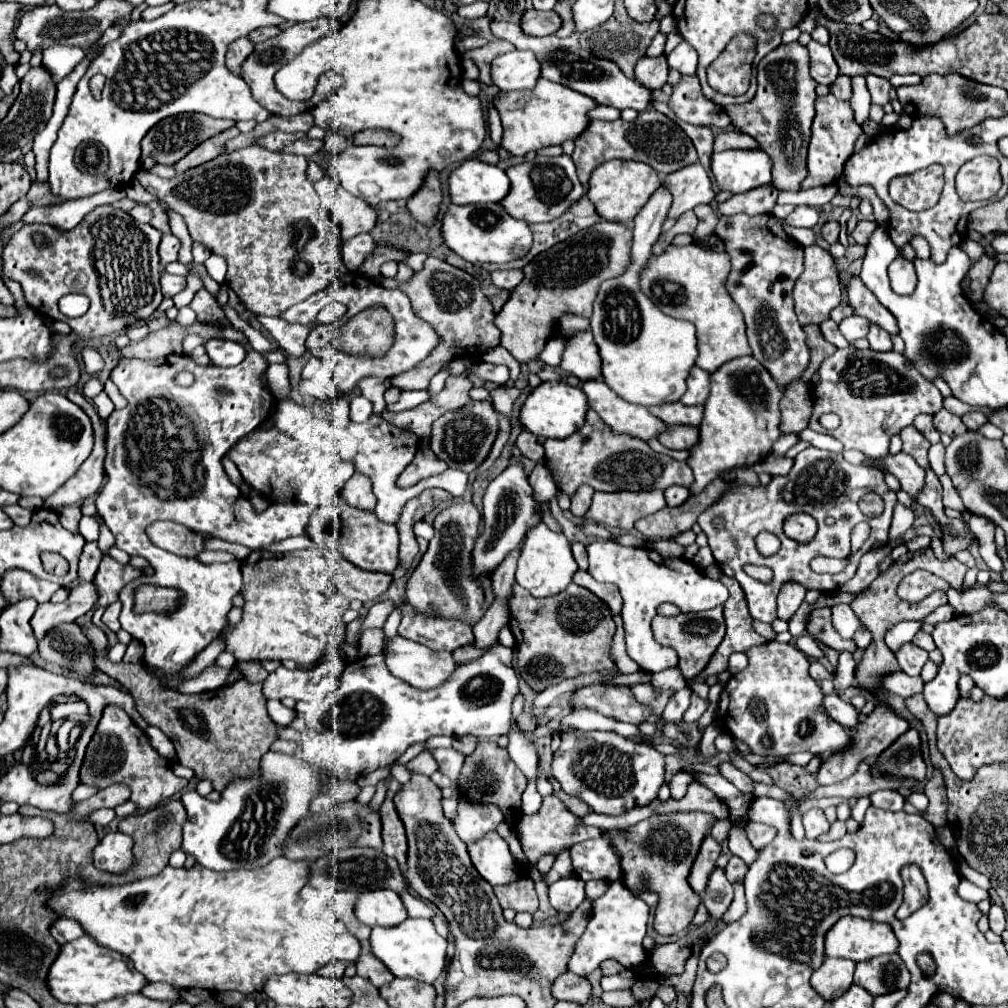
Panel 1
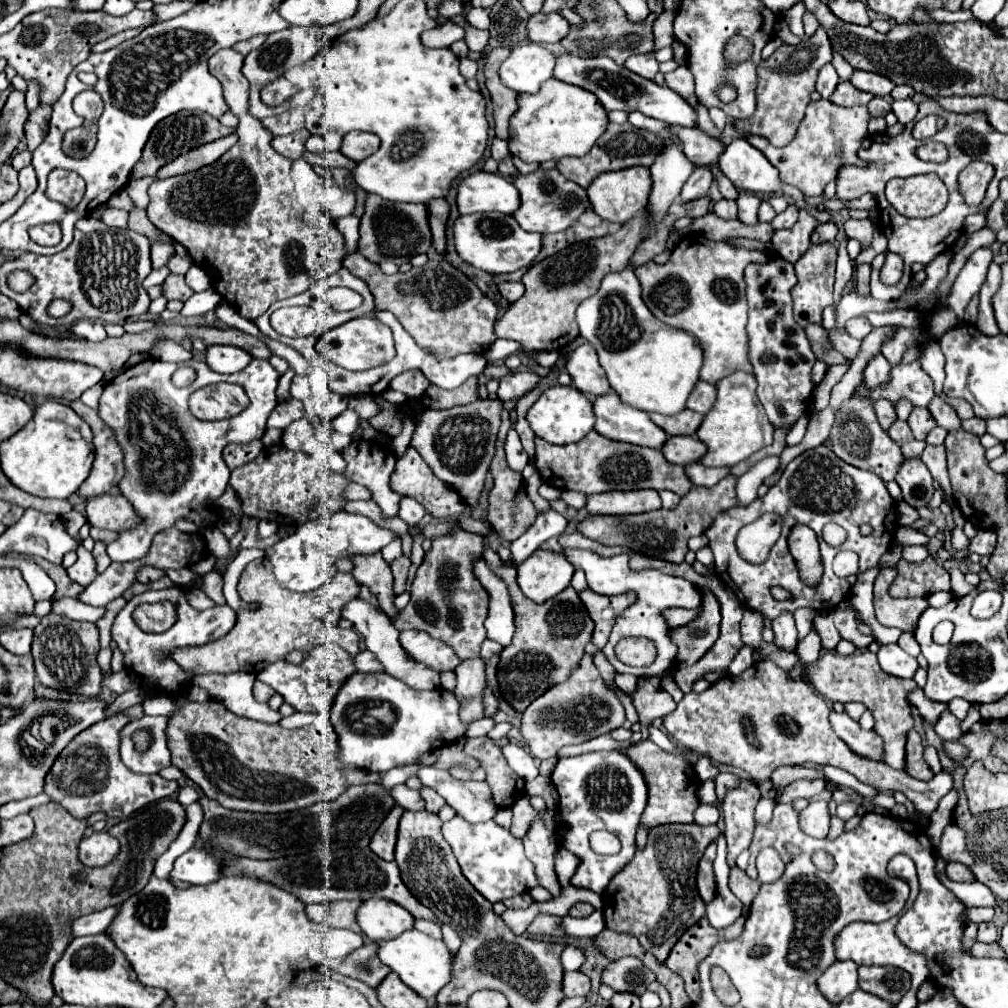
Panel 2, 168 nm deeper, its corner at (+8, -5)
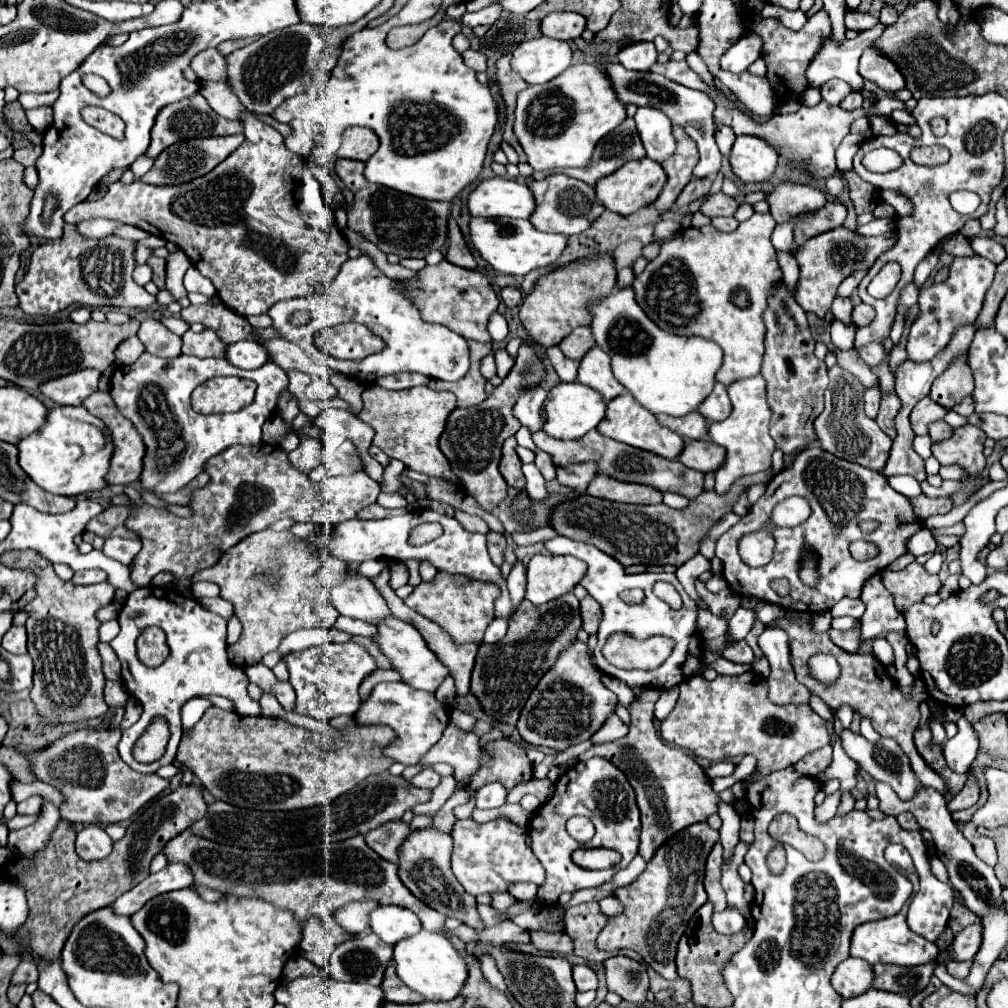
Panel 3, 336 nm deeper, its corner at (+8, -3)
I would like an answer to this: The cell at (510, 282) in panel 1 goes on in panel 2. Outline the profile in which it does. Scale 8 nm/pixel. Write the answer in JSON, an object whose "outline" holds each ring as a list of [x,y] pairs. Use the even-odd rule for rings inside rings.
{"outline":[[[505,281],[505,283],[499,283],[497,289],[499,289],[499,293],[501,293],[509,303],[517,301],[517,299],[523,295],[523,291],[525,291],[521,281],[519,281],[519,283],[509,283],[509,281]]]}

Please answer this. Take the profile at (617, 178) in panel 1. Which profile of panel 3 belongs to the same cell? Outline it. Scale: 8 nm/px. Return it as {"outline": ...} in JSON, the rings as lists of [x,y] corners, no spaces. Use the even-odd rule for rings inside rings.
{"outline":[[[643,157],[641,161],[629,161],[623,167],[619,167],[613,175],[599,179],[595,185],[595,191],[597,191],[597,199],[605,205],[605,209],[627,217],[627,215],[639,211],[641,207],[653,203],[663,187],[665,187],[665,171],[663,171],[661,163],[657,163],[649,157]]]}

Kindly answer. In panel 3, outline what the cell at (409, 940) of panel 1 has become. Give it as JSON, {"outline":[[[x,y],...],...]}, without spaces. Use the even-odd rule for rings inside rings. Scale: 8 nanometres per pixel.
{"outline":[[[425,929],[395,945],[395,963],[401,981],[405,981],[407,987],[423,995],[427,1001],[455,999],[461,993],[467,979],[465,959],[455,951],[451,941],[439,933],[429,933]]]}

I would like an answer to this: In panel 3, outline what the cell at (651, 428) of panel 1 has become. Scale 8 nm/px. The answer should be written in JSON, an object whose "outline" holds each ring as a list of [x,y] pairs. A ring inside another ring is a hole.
{"outline":[[[625,391],[623,395],[619,395],[619,397],[615,397],[613,401],[607,403],[607,415],[597,425],[597,431],[603,437],[609,437],[609,439],[615,439],[619,443],[637,447],[641,451],[651,451],[653,455],[661,455],[665,459],[677,459],[683,451],[683,445],[685,445],[685,441],[677,433],[659,425],[655,415],[651,411],[647,411],[641,403],[637,403],[635,397],[629,391]]]}

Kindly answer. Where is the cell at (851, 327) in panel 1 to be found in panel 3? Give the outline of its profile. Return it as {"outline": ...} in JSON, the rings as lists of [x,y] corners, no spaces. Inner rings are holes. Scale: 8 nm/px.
{"outline":[[[859,303],[853,311],[853,319],[857,323],[857,327],[865,327],[869,325],[873,319],[875,319],[875,309],[871,305],[865,305],[865,303]]]}

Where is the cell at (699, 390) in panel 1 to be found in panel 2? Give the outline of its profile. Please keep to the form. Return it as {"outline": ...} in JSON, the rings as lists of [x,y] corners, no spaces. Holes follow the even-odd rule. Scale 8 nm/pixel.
{"outline":[[[697,381],[697,385],[693,387],[693,393],[689,395],[689,401],[687,401],[687,407],[691,411],[697,411],[697,413],[707,413],[711,411],[713,403],[715,403],[715,387],[711,383],[705,383],[705,381]]]}

